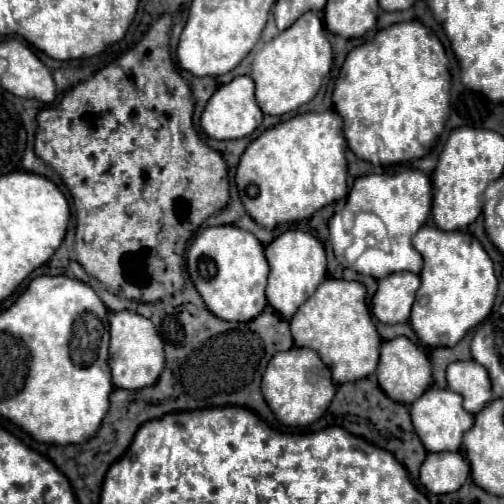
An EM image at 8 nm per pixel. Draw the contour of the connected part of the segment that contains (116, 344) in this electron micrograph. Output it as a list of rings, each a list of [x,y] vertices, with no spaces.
[[[112,312],[110,314],[110,368],[112,382],[118,388],[138,390],[152,386],[164,368],[164,344],[154,324],[136,312]]]

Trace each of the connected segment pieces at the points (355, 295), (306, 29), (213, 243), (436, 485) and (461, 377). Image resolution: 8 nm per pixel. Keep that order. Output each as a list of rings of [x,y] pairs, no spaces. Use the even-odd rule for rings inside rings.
[[[326,278],[316,288],[316,294],[312,294],[312,298],[308,298],[292,316],[290,330],[296,346],[312,348],[320,354],[322,362],[332,370],[332,380],[336,384],[362,380],[376,370],[382,338],[370,318],[366,286],[362,282]]]
[[[302,14],[288,30],[266,42],[252,62],[252,80],[256,84],[256,100],[264,114],[282,116],[310,102],[332,66],[332,48],[324,34],[322,20],[314,14]]]
[[[216,226],[202,230],[188,250],[188,274],[202,296],[206,308],[230,322],[248,322],[256,318],[266,302],[264,288],[270,266],[264,256],[264,246],[260,240],[238,226]]]
[[[430,452],[420,468],[420,482],[428,492],[446,494],[456,492],[468,478],[468,474],[468,460],[460,452]]]
[[[474,360],[452,362],[446,370],[446,378],[448,388],[464,398],[464,410],[470,414],[480,412],[492,400],[488,372]]]

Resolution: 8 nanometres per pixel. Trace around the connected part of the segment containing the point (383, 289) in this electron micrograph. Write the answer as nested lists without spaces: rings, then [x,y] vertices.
[[[396,272],[390,274],[382,280],[378,280],[378,290],[372,298],[372,312],[382,324],[398,324],[398,322],[408,322],[410,310],[416,298],[416,290],[420,288],[420,276],[414,272]]]

